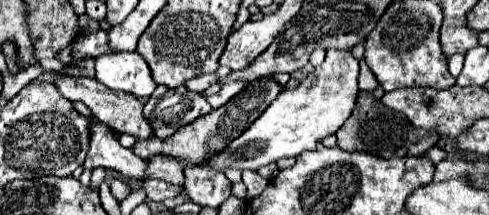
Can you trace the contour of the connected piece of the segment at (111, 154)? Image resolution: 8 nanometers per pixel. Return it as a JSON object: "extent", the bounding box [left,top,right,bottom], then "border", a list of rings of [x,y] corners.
{"extent":[84,118,146,180],"border":[[[88,118],[88,130],[90,150],[84,162],[84,170],[104,167],[116,170],[126,180],[144,178],[146,162],[138,158],[130,148],[124,148],[110,126],[104,126],[104,122],[96,118]]]}

